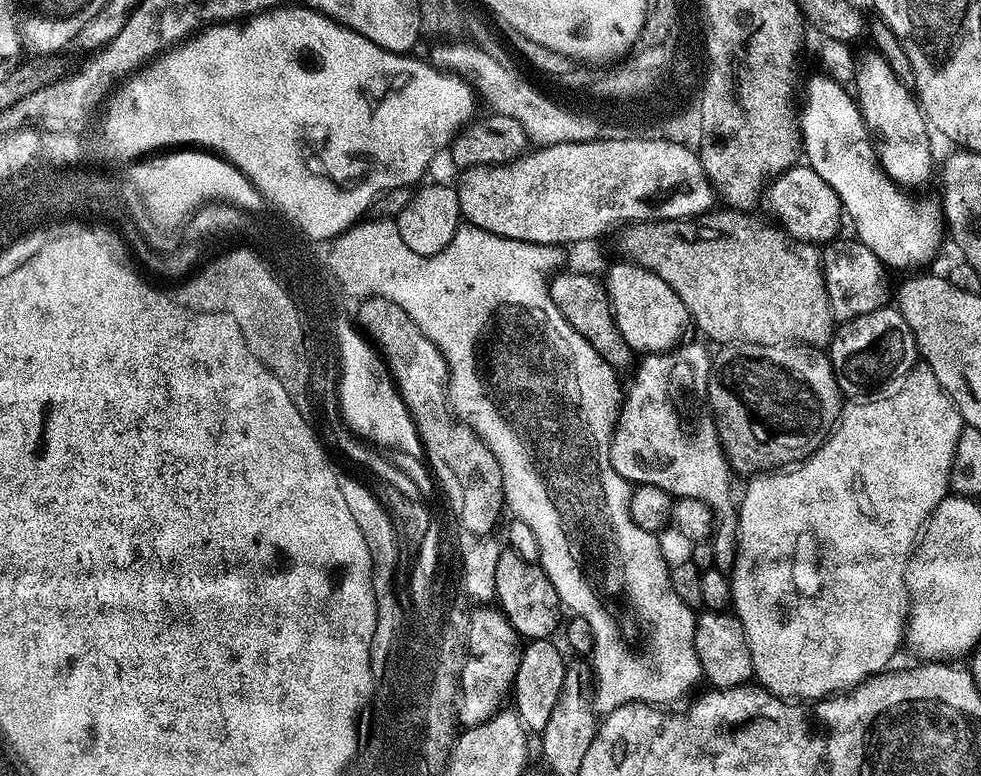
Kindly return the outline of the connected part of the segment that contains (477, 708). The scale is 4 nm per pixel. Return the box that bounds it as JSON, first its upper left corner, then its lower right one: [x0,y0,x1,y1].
[463,607,522,724]

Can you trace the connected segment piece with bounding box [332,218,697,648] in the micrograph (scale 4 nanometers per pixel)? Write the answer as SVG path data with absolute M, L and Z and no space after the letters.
M385 218L382 220L365 219L363 222L357 222L351 228L347 228L340 239L340 243L336 245L335 252L332 252L332 265L335 265L336 272L339 272L340 280L343 280L345 290L349 297L352 298L367 298L370 296L381 296L390 302L394 302L398 306L402 306L402 310L406 310L406 314L414 322L414 326L422 332L422 334L430 340L438 348L441 355L444 356L445 363L448 364L448 402L452 406L453 413L456 419L461 420L463 424L468 424L478 434L478 438L482 438L482 442L486 442L486 446L490 450L490 454L494 454L494 458L498 458L498 466L502 470L502 486L504 487L504 503L507 511L513 517L522 522L526 522L526 526L530 526L530 530L534 530L534 538L538 538L538 550L540 551L539 565L544 569L546 578L550 578L550 582L554 586L554 590L558 594L561 605L565 609L569 608L569 613L587 618L587 616L636 616L636 624L640 624L640 628L644 628L644 632L640 632L640 636L644 636L644 640L648 640L648 636L652 636L652 640L656 640L656 644L664 644L664 640L668 640L668 648L688 648L688 644L694 644L694 630L696 629L697 613L690 606L686 606L686 602L682 602L682 598L678 598L678 594L674 594L674 586L672 585L672 573L670 571L669 561L664 561L664 552L660 549L660 536L655 532L647 532L642 530L642 526L638 526L638 522L634 522L631 514L632 494L634 491L633 485L622 474L615 469L612 464L612 435L616 431L616 423L620 419L620 411L622 409L622 386L616 381L618 376L617 369L611 368L598 354L598 350L594 350L594 346L590 346L590 342L586 342L586 338L582 338L582 334L578 334L578 330L574 330L574 326L570 326L570 322L566 322L566 318L562 318L562 310L558 310L558 306L554 304L554 298L549 292L550 276L561 267L564 256L559 247L555 244L531 244L530 242L518 242L510 238L502 238L498 234L490 234L486 230L482 230L478 226L467 222L461 223L457 228L452 241L440 252L433 256L423 256L422 254L414 254L414 250L410 250L410 246L406 246L406 242L402 242L402 234L398 234L395 223L391 219Z

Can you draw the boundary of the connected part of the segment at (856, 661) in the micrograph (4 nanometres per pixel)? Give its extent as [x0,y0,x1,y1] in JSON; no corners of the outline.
[730,366,965,702]

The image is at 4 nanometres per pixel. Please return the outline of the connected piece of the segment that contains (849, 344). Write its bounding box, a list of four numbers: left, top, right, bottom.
[826,306,915,398]

